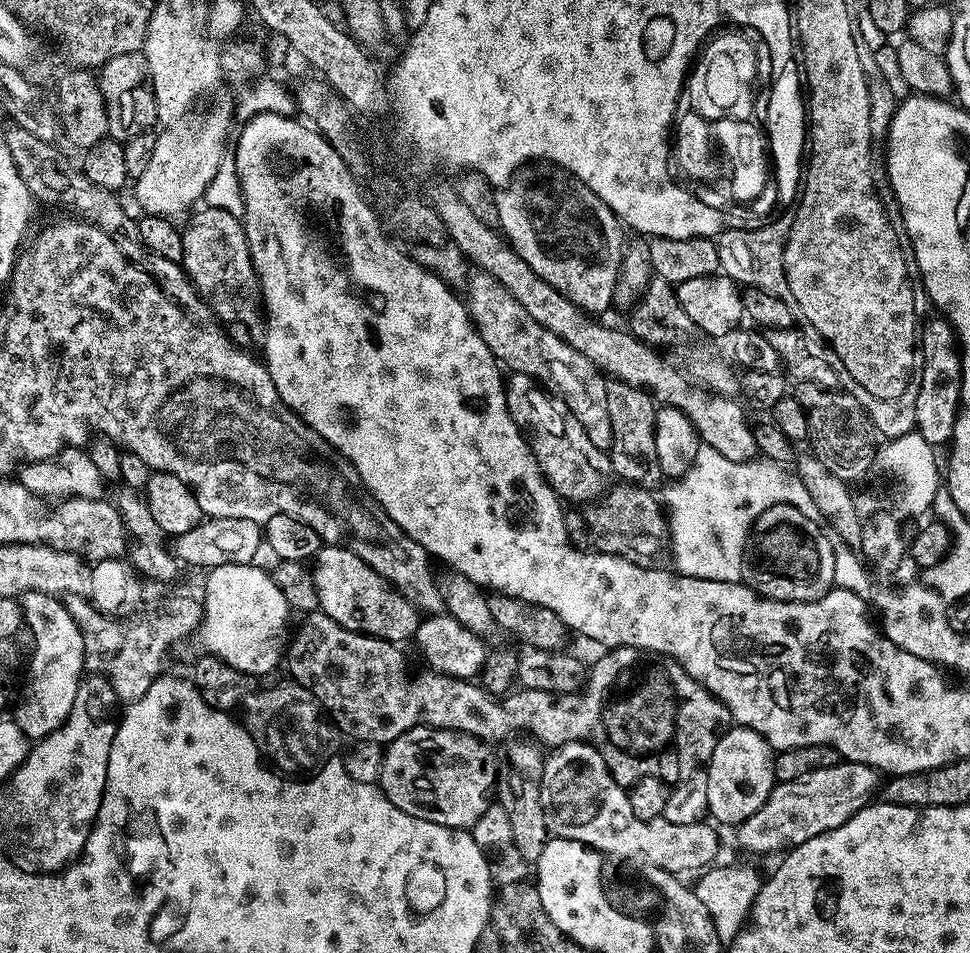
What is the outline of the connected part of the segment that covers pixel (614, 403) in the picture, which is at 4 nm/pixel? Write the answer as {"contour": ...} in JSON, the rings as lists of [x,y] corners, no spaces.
{"contour":[[[608,380],[606,410],[610,410],[610,430],[614,430],[610,449],[612,470],[625,484],[637,484],[649,490],[656,490],[656,487],[661,487],[660,480],[665,479],[664,471],[658,466],[658,449],[654,446],[657,407],[657,401],[643,388],[631,388],[621,380]]]}

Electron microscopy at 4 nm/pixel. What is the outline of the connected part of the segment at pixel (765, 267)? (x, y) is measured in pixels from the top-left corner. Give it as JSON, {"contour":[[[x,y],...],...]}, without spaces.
{"contour":[[[786,214],[786,216],[780,216],[777,218],[777,220],[769,219],[767,222],[769,224],[764,224],[761,226],[761,228],[732,228],[732,226],[725,227],[724,231],[720,233],[718,239],[716,240],[716,249],[718,250],[718,258],[720,259],[720,272],[723,273],[723,275],[729,276],[732,280],[736,281],[737,285],[743,286],[744,288],[757,288],[758,290],[766,290],[766,294],[770,294],[774,298],[778,298],[782,302],[786,302],[786,306],[790,306],[791,308],[796,308],[796,299],[794,298],[794,294],[790,294],[790,286],[786,282],[786,270],[784,269],[784,251],[786,250],[786,242],[788,241],[788,235],[790,234],[790,230],[792,229],[792,216]]]}

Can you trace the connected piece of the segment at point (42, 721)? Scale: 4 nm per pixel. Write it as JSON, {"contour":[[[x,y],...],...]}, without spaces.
{"contour":[[[25,592],[19,597],[24,623],[34,634],[37,649],[29,657],[26,686],[14,719],[29,741],[49,736],[63,726],[73,708],[74,697],[84,674],[84,643],[82,634],[70,612],[55,596],[41,592]]]}

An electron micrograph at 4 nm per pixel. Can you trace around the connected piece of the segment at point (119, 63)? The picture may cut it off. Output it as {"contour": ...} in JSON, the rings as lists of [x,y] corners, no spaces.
{"contour":[[[143,51],[110,58],[110,61],[100,66],[96,77],[106,106],[109,139],[124,143],[155,125],[155,98],[148,62]]]}

